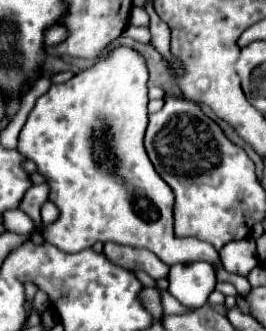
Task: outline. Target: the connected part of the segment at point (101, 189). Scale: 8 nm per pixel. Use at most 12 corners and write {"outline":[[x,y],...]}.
{"outline":[[118,46],[36,100],[18,150],[60,218],[42,236],[148,248],[166,264],[168,184],[144,150],[148,68]]}

